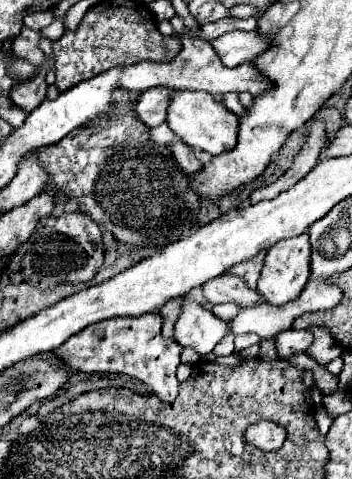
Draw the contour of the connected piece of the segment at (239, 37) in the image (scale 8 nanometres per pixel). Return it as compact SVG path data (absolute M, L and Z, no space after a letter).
M230 31L220 39L212 41L212 47L220 55L222 63L228 67L238 67L242 63L252 63L258 55L262 55L272 41L258 31Z

